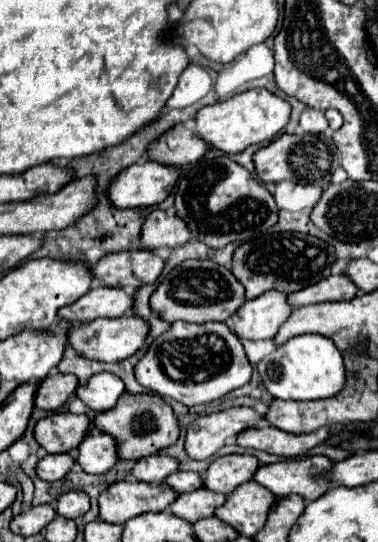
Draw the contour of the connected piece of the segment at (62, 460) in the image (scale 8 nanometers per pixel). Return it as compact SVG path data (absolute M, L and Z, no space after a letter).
M46 454L38 462L36 474L46 482L54 482L54 480L62 480L74 466L76 466L76 458L72 454Z

